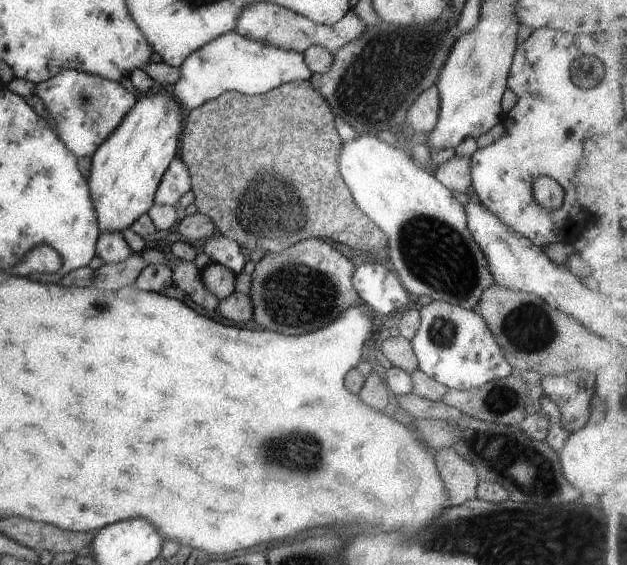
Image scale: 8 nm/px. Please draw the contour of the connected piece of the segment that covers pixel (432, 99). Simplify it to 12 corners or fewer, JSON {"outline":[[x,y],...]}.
{"outline":[[433,83],[406,115],[412,133],[429,134],[438,123],[439,89]]}

